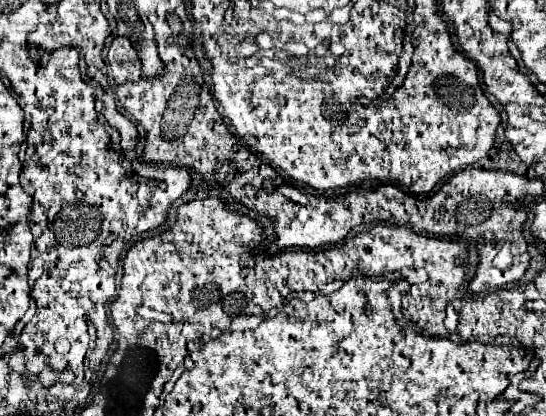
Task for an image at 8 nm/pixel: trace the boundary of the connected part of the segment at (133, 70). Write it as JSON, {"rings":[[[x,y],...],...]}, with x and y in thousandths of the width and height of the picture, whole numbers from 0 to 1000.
{"rings":[[[214,87],[200,111],[196,144],[203,154],[207,188],[211,188],[214,202],[247,197],[247,192],[258,188],[258,149],[255,149],[247,115],[240,111],[236,91]]]}

